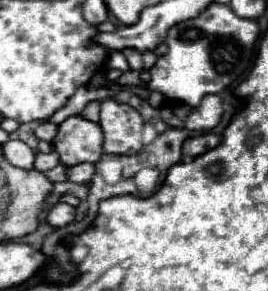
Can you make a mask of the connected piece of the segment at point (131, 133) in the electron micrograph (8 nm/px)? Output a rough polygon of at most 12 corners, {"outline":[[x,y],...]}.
{"outline":[[114,98],[102,100],[106,154],[136,154],[144,120]]}

